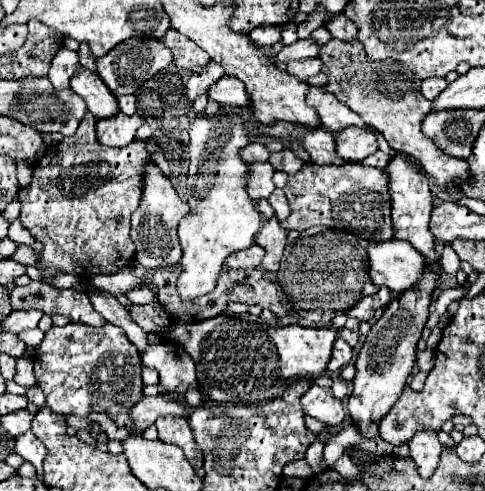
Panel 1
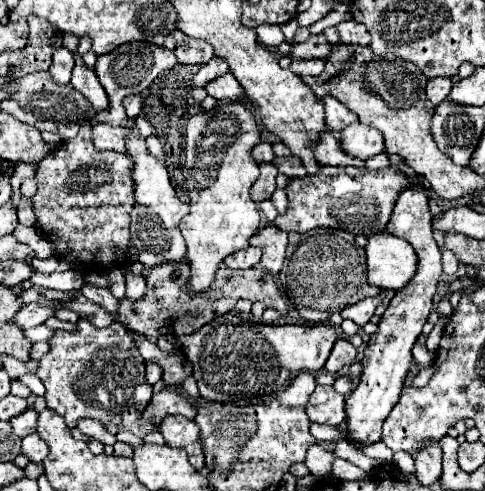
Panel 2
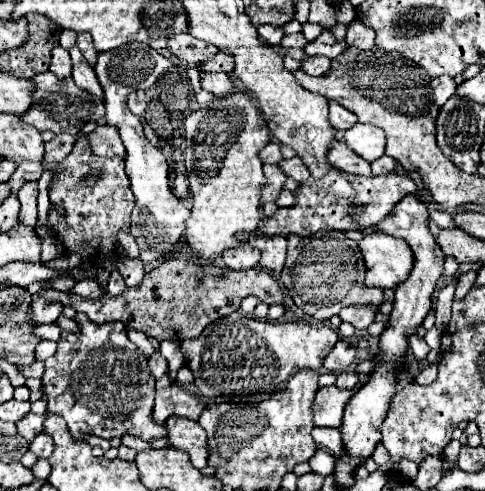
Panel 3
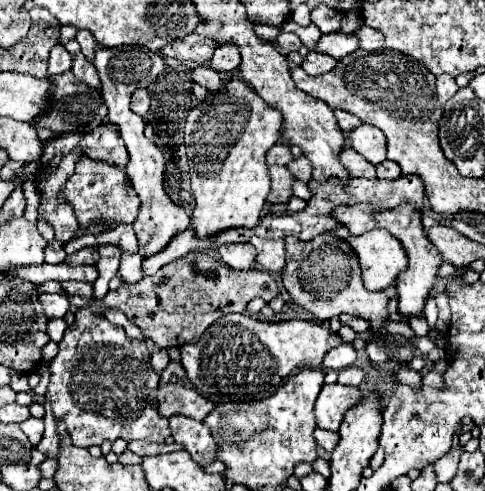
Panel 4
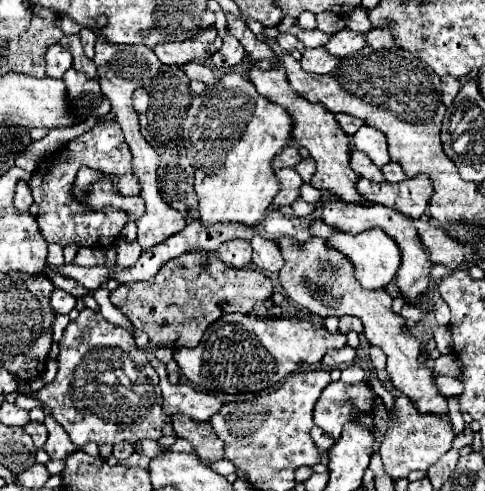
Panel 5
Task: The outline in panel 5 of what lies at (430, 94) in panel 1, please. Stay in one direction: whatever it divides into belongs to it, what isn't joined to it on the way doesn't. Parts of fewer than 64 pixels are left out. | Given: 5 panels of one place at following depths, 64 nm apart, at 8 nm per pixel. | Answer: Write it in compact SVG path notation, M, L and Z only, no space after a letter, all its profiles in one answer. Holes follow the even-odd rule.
M444 76L442 80L442 102L448 106L452 104L452 100L456 98L458 90L460 90L460 82L454 76Z

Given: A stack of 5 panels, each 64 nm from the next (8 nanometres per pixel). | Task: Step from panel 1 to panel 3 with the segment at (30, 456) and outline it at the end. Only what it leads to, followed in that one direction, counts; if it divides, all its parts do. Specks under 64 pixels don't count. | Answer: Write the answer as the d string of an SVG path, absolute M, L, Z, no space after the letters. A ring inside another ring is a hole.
M38 434L30 444L28 444L28 452L36 454L38 458L48 458L52 454L52 440L48 440L48 436Z

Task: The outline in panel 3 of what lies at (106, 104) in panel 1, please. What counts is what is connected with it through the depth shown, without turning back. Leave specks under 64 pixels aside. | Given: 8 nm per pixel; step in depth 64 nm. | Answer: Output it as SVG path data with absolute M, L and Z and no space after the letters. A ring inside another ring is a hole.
M78 46L70 48L70 56L72 56L72 62L74 62L74 70L72 70L72 80L78 88L86 90L88 94L92 94L94 98L98 98L100 102L104 100L104 92L100 88L100 82L96 80L96 72L92 66L88 66L88 62L84 60L82 52L78 50Z

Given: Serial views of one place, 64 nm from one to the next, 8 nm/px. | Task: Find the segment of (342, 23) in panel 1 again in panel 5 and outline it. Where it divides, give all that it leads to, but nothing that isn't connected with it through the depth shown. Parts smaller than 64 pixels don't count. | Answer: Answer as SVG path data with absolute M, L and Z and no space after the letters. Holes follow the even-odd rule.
M372 28L372 30L368 30L366 34L366 44L368 46L376 46L376 48L392 48L394 44L392 44L392 36L388 34L388 32L384 32L384 30L380 30L380 28Z

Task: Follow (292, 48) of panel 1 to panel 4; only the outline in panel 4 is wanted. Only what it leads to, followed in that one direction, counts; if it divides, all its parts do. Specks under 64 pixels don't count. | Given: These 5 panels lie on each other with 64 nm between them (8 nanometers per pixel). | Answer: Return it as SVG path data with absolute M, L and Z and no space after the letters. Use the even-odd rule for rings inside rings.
M330 32L330 34L322 34L322 38L316 42L314 50L316 52L322 52L322 54L328 54L332 58L342 58L350 52L354 52L358 48L356 44L356 36L344 36L340 32Z

